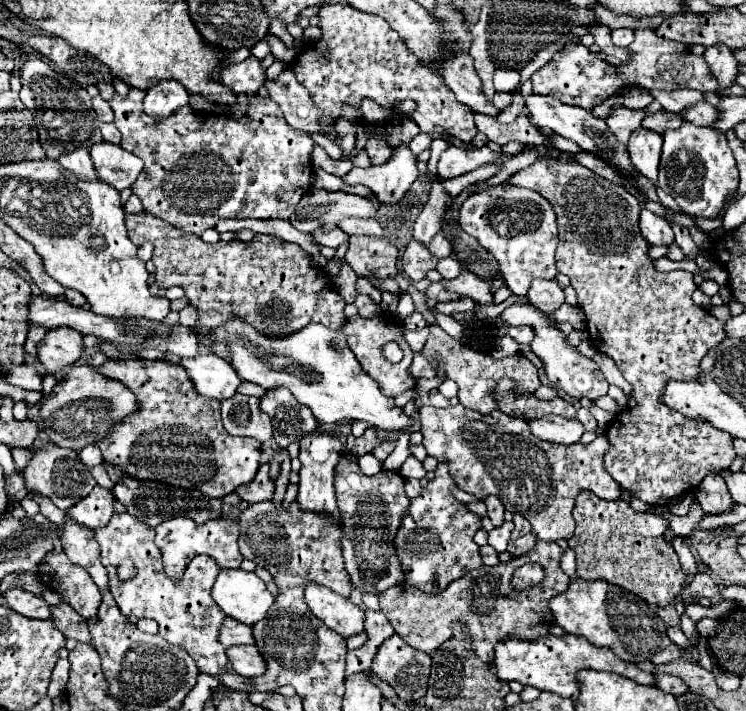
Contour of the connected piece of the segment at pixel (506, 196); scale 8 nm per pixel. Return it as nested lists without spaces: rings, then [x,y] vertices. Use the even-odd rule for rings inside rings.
[[[513,184],[477,190],[461,204],[459,224],[497,258],[503,278],[513,294],[527,294],[529,284],[535,278],[555,280],[557,268],[553,256],[557,248],[557,218],[551,204],[539,192]]]

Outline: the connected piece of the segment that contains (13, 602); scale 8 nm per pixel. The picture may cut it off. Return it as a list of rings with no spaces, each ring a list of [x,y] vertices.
[[[11,588],[5,594],[5,602],[9,604],[9,608],[13,608],[15,612],[27,616],[27,618],[51,618],[51,606],[45,602],[43,596],[39,594],[31,594],[23,588]]]

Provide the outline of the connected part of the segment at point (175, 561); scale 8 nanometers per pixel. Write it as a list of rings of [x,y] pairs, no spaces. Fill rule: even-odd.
[[[189,516],[183,518],[169,518],[165,522],[161,522],[155,528],[155,544],[161,550],[161,558],[165,564],[165,570],[171,574],[171,578],[177,578],[175,574],[181,574],[185,570],[185,566],[197,556],[197,554],[207,554],[211,558],[217,560],[219,568],[239,568],[239,564],[243,562],[243,556],[239,552],[237,540],[239,540],[239,522],[227,516],[219,516],[215,520],[207,520],[203,524],[197,524],[193,520],[189,520]]]

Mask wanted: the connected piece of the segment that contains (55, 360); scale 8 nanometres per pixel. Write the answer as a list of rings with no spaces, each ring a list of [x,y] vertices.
[[[53,328],[37,346],[37,358],[47,372],[61,372],[75,366],[85,354],[83,336],[71,328]]]

